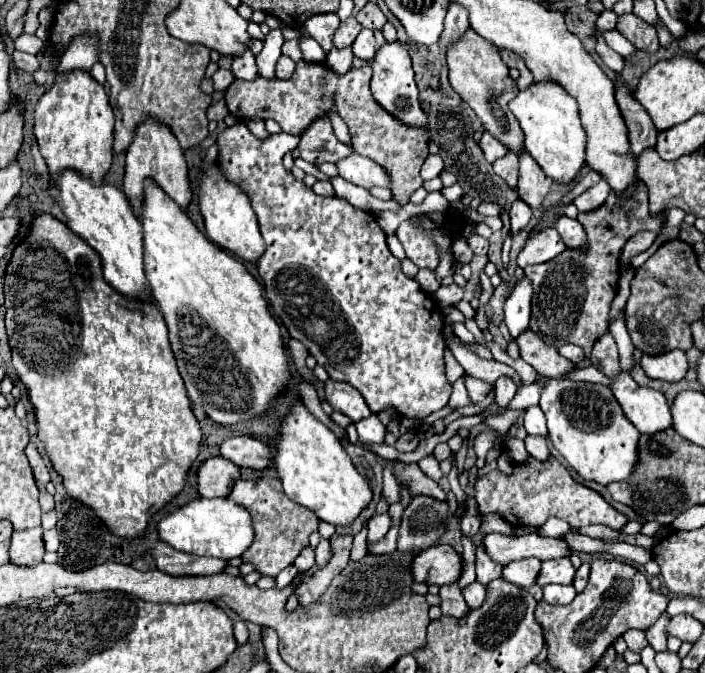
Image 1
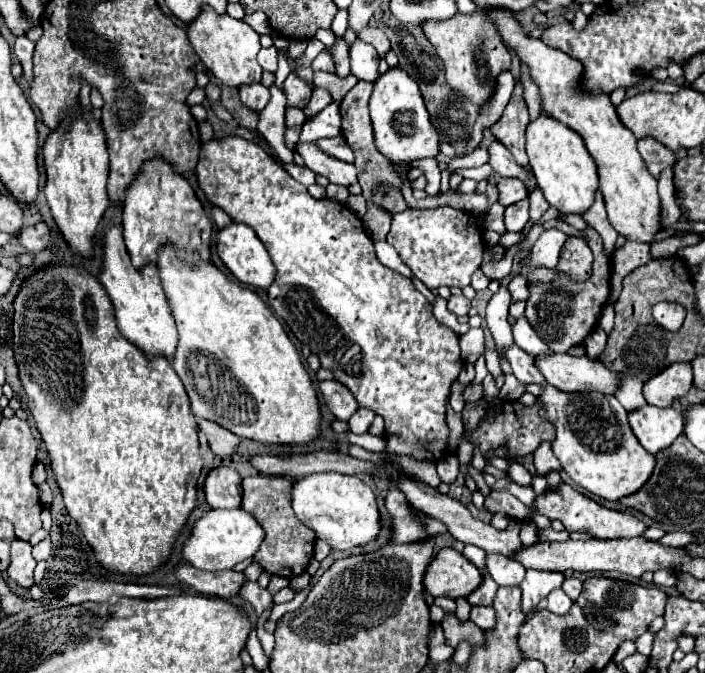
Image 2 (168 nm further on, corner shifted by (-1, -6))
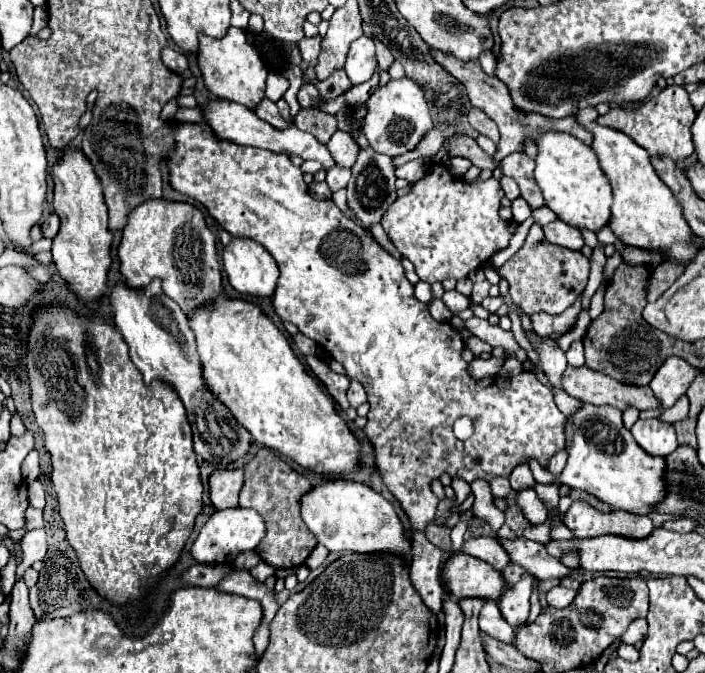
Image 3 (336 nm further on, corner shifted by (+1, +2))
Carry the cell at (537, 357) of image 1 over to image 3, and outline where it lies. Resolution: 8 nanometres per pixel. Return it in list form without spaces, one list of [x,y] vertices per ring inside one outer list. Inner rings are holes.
[[[567,366],[561,384],[569,396],[597,406],[611,404],[619,410],[627,406],[637,406],[639,410],[659,406],[649,386],[629,386],[597,370],[589,370],[589,366]]]

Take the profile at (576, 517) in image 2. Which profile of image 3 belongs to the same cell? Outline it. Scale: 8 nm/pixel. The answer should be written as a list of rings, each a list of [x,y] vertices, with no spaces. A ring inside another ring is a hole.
[[[575,500],[563,516],[563,524],[575,538],[595,538],[603,534],[621,534],[629,538],[645,538],[653,530],[653,522],[647,516],[629,514],[623,510],[601,512],[585,500]]]

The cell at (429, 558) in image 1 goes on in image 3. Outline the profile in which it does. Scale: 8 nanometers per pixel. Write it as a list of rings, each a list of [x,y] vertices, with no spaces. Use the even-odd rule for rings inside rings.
[[[465,552],[451,554],[441,568],[441,580],[445,590],[461,598],[493,598],[499,600],[507,586],[501,578],[501,572],[493,570],[487,562],[481,562],[479,558],[473,558]]]

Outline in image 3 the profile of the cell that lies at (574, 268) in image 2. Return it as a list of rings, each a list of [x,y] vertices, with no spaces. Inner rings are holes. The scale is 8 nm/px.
[[[533,224],[523,248],[499,268],[499,274],[509,282],[511,300],[519,304],[525,314],[531,316],[541,310],[549,314],[561,314],[587,286],[589,258],[577,250],[565,250],[563,246],[545,242],[541,226]]]

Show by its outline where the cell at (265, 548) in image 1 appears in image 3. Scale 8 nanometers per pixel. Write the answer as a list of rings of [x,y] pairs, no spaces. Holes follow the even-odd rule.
[[[261,448],[255,454],[255,458],[249,464],[245,464],[245,484],[239,496],[239,506],[253,508],[263,516],[267,534],[259,542],[255,552],[261,556],[261,560],[275,568],[299,568],[317,544],[313,532],[305,526],[305,522],[299,516],[301,496],[309,488],[311,482],[307,480],[307,476],[293,470],[279,454],[275,454],[269,448]]]

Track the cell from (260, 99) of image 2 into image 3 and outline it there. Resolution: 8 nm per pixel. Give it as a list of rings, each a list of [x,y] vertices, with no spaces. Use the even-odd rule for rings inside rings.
[[[263,98],[263,100],[257,104],[257,112],[255,112],[255,114],[257,114],[261,120],[269,122],[271,126],[275,126],[275,128],[287,128],[287,126],[289,126],[289,124],[281,118],[277,104],[271,102],[269,98]]]

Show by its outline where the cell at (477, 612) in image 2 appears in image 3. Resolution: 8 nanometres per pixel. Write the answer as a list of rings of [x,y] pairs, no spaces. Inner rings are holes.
[[[485,602],[485,606],[481,608],[481,614],[479,614],[479,628],[505,644],[515,642],[513,628],[509,626],[509,622],[505,622],[505,618],[501,618],[501,610],[499,610],[497,602]]]

